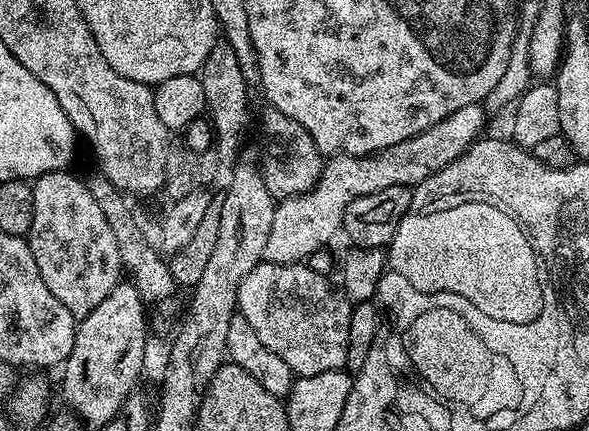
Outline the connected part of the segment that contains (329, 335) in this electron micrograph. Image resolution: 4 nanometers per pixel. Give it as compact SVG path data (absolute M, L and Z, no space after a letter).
M261 262L253 266L249 274L245 274L239 287L238 315L243 316L245 322L249 322L249 326L253 326L257 338L261 338L261 342L269 346L269 350L277 354L277 358L282 358L296 377L337 372L347 368L349 318L353 305L342 291L334 283L331 285L327 279L324 273L313 270L307 262L297 264Z

